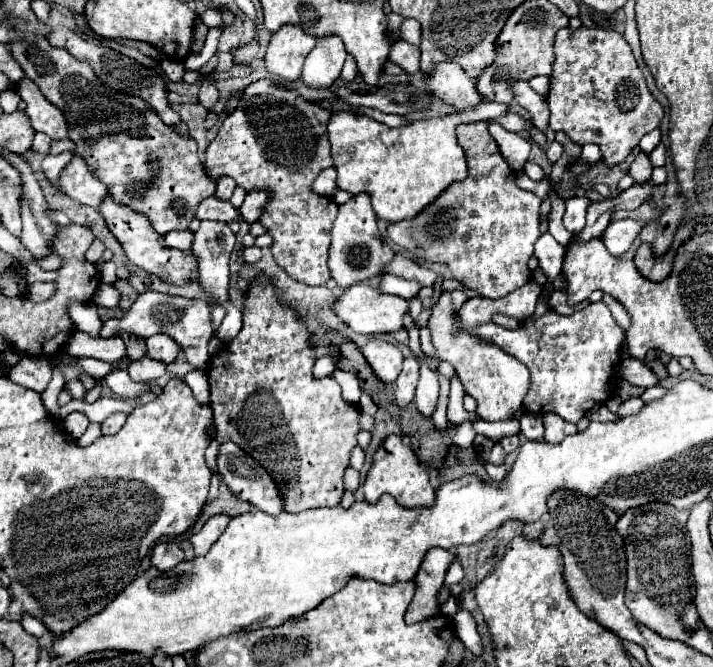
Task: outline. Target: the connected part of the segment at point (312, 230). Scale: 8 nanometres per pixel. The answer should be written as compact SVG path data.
M260 79L244 89L236 111L224 119L204 157L206 177L214 179L214 183L222 177L232 177L246 193L270 193L260 217L266 233L274 239L270 251L292 279L306 285L326 285L330 279L330 227L336 219L338 203L312 191L312 181L332 165L326 131L330 115L330 109L306 101L298 91L272 79Z

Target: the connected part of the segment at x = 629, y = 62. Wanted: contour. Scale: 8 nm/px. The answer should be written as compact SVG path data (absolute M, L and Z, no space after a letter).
M566 27L556 33L554 51L556 51L556 61L554 61L550 93L546 99L550 107L550 127L554 131L564 131L572 141L580 145L596 143L602 149L604 163L610 167L624 161L624 157L638 145L642 135L656 129L664 117L664 109L648 91L646 79L640 67L636 65L630 45L616 31Z

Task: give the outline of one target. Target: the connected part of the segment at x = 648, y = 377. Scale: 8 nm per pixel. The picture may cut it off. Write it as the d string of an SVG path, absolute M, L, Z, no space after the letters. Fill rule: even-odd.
M626 357L622 361L622 377L628 383L640 385L640 387L656 387L660 383L660 379L654 375L654 371L648 365L644 365L636 359L630 359L630 357Z

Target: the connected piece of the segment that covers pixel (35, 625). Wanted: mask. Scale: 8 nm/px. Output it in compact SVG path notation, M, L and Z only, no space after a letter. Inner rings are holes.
M24 613L24 617L22 617L22 627L26 627L26 631L30 631L30 635L34 635L34 637L42 637L46 633L46 627L28 613Z

